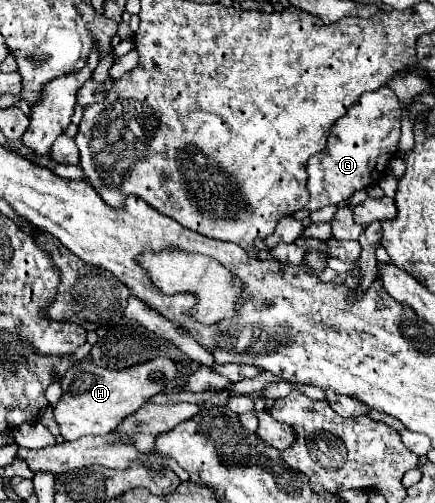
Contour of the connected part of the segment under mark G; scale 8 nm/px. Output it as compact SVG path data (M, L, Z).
M383 86L375 92L365 92L359 100L347 110L345 118L335 122L335 128L329 138L329 148L313 158L307 164L307 190L311 194L307 210L315 212L329 204L339 204L347 200L353 192L363 190L379 180L387 160L397 152L401 136L401 102L389 86Z

